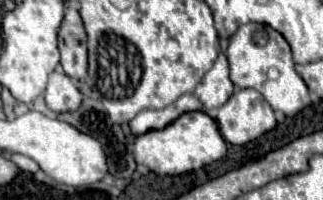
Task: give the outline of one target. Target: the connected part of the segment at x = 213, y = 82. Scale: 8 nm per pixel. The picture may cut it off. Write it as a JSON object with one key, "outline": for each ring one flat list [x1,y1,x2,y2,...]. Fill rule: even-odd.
{"outline":[[220,53,214,67,204,75,200,85,196,85,192,93,202,101,204,111,210,111,210,109,222,107,232,95,232,91,234,91,234,85,228,77,228,61,226,61,226,55]]}

